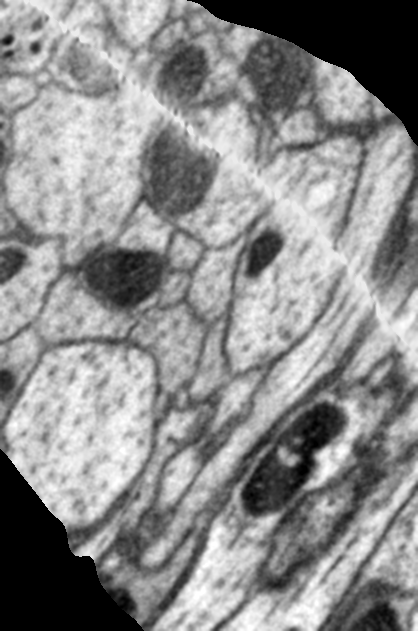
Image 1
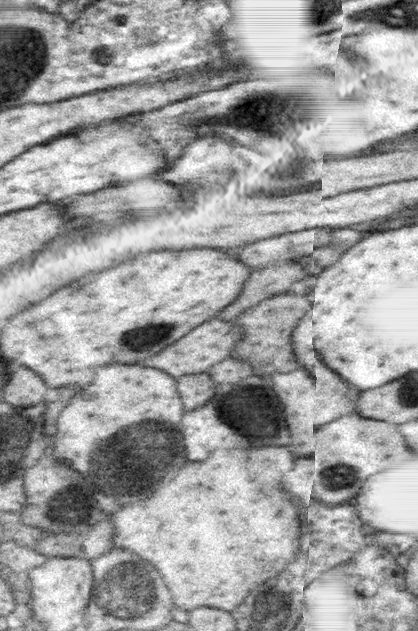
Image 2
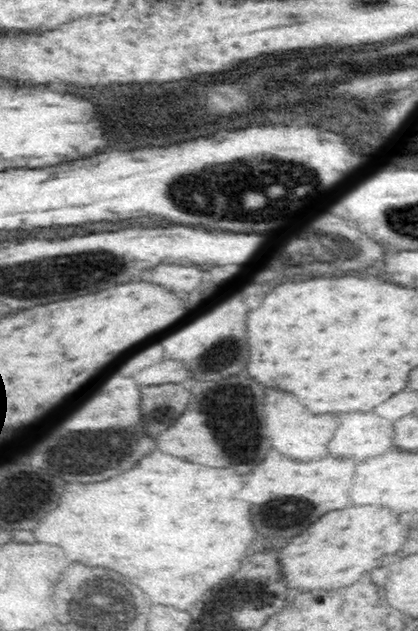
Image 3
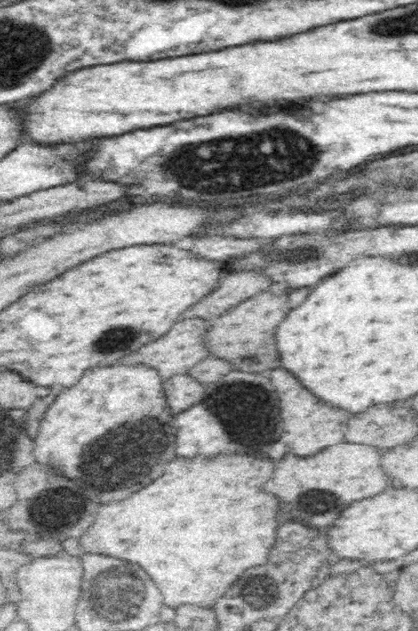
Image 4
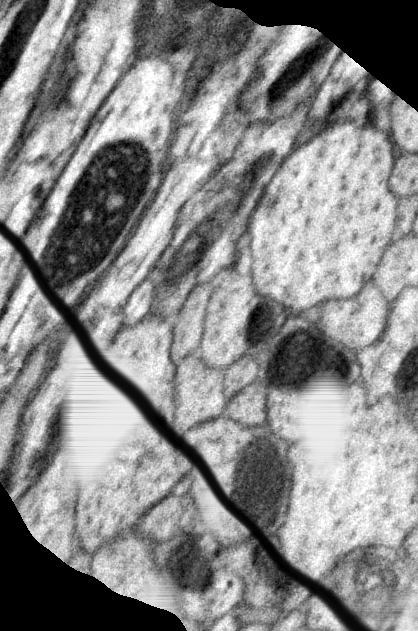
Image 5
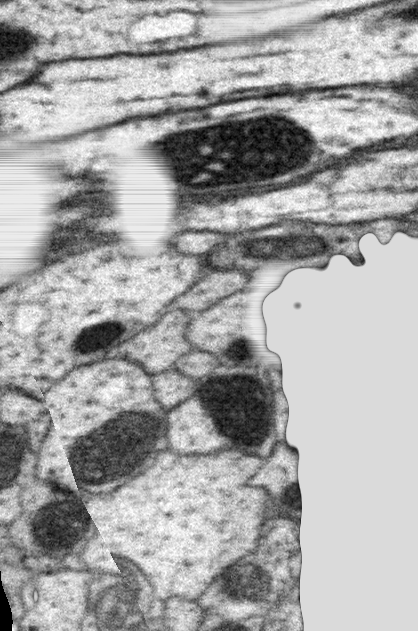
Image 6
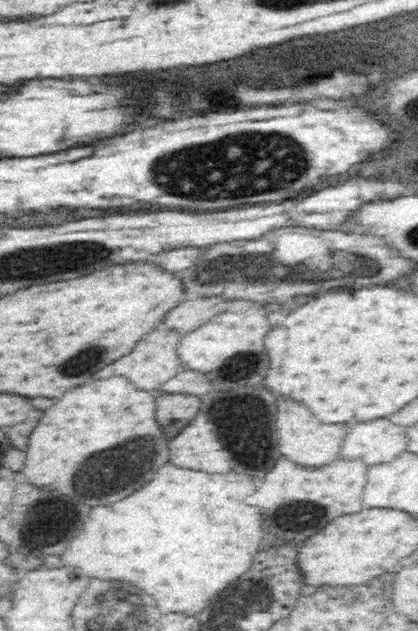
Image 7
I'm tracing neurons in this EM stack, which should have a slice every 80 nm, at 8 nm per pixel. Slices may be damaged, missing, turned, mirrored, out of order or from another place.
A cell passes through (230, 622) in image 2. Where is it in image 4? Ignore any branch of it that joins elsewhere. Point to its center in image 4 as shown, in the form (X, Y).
(198, 624)

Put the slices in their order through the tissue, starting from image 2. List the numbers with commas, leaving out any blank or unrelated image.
2, 1, 4, 6, 5, 7, 3

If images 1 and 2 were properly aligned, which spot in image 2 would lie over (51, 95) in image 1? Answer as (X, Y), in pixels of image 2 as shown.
(183, 601)

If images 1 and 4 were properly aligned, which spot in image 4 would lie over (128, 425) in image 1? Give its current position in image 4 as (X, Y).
(344, 297)

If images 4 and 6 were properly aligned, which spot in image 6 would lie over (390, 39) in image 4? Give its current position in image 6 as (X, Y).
(383, 28)

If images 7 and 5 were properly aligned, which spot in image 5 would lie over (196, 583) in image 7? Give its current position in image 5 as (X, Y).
(399, 503)

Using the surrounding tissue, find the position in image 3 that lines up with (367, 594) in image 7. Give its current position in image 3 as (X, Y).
(361, 587)

